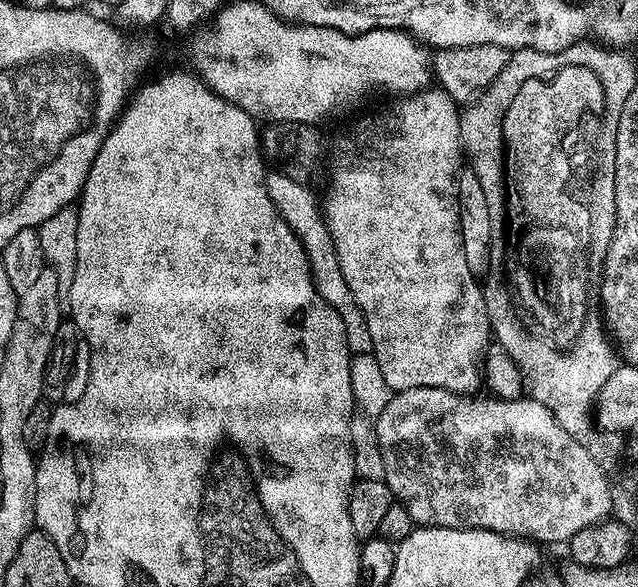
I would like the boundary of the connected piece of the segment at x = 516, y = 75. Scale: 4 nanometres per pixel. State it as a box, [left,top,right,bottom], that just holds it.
[460,49,561,213]

